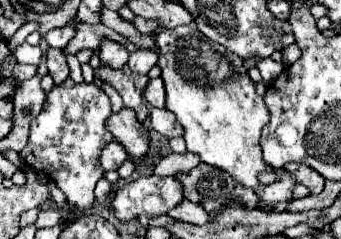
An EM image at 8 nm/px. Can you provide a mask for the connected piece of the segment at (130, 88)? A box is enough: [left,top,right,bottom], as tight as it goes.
[95,65,149,123]

